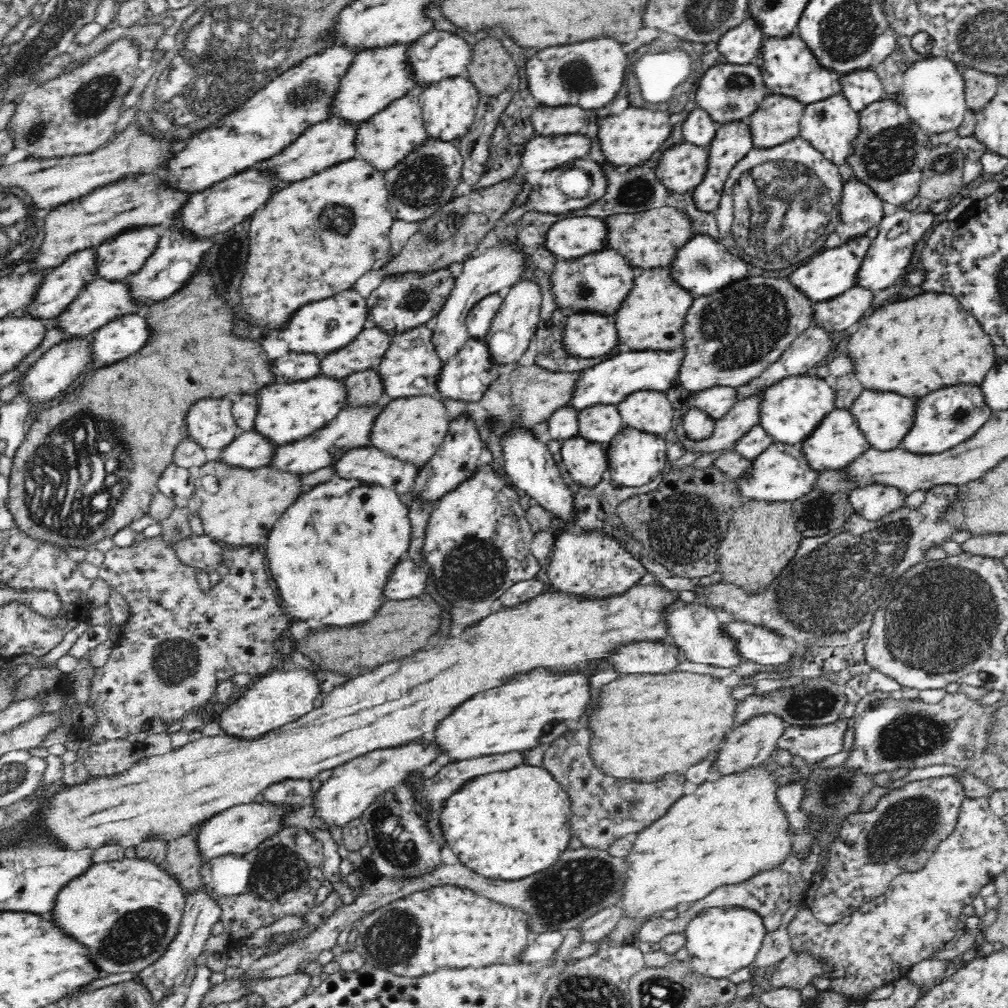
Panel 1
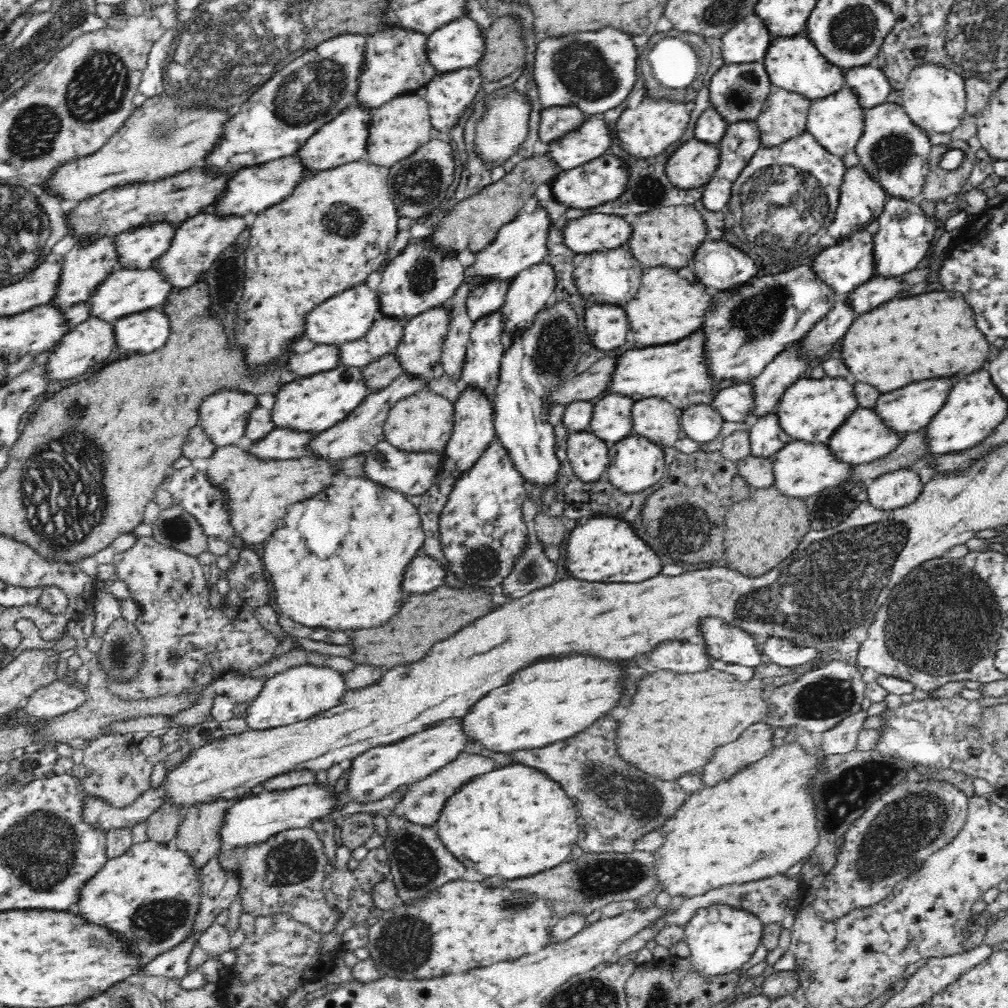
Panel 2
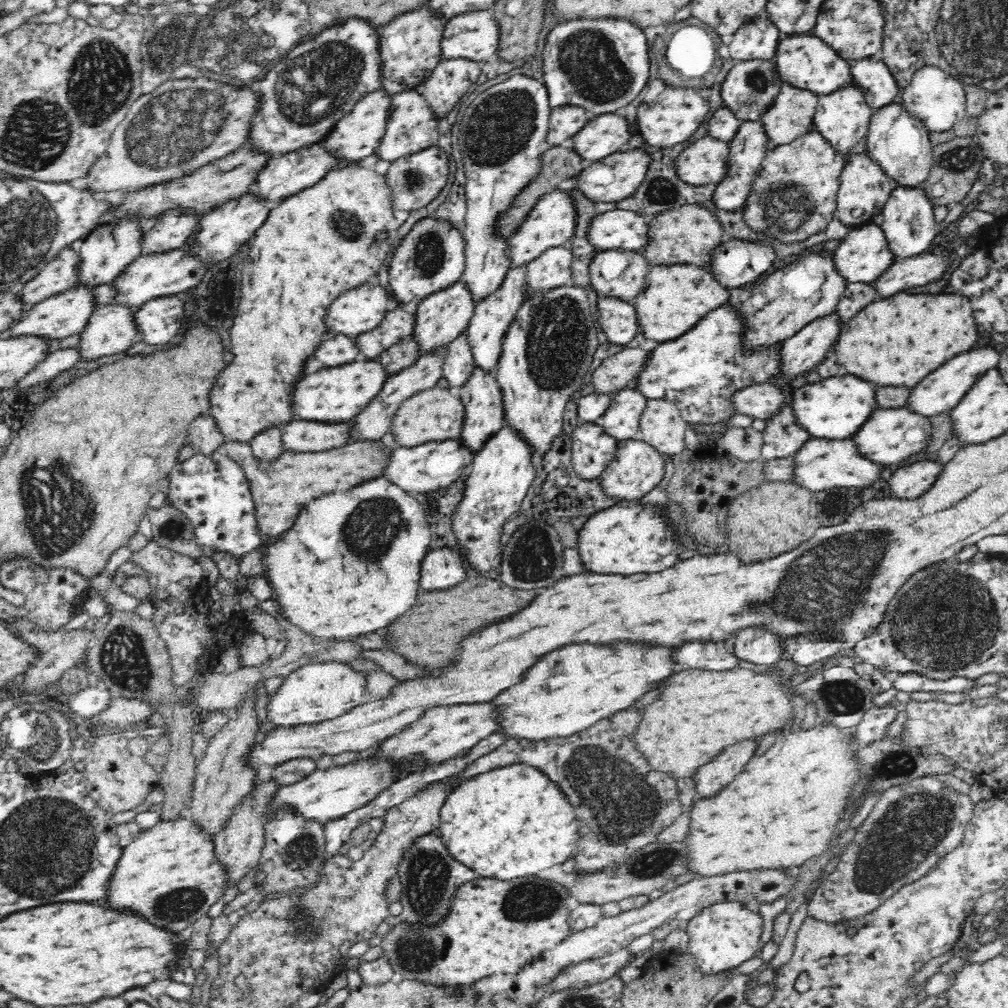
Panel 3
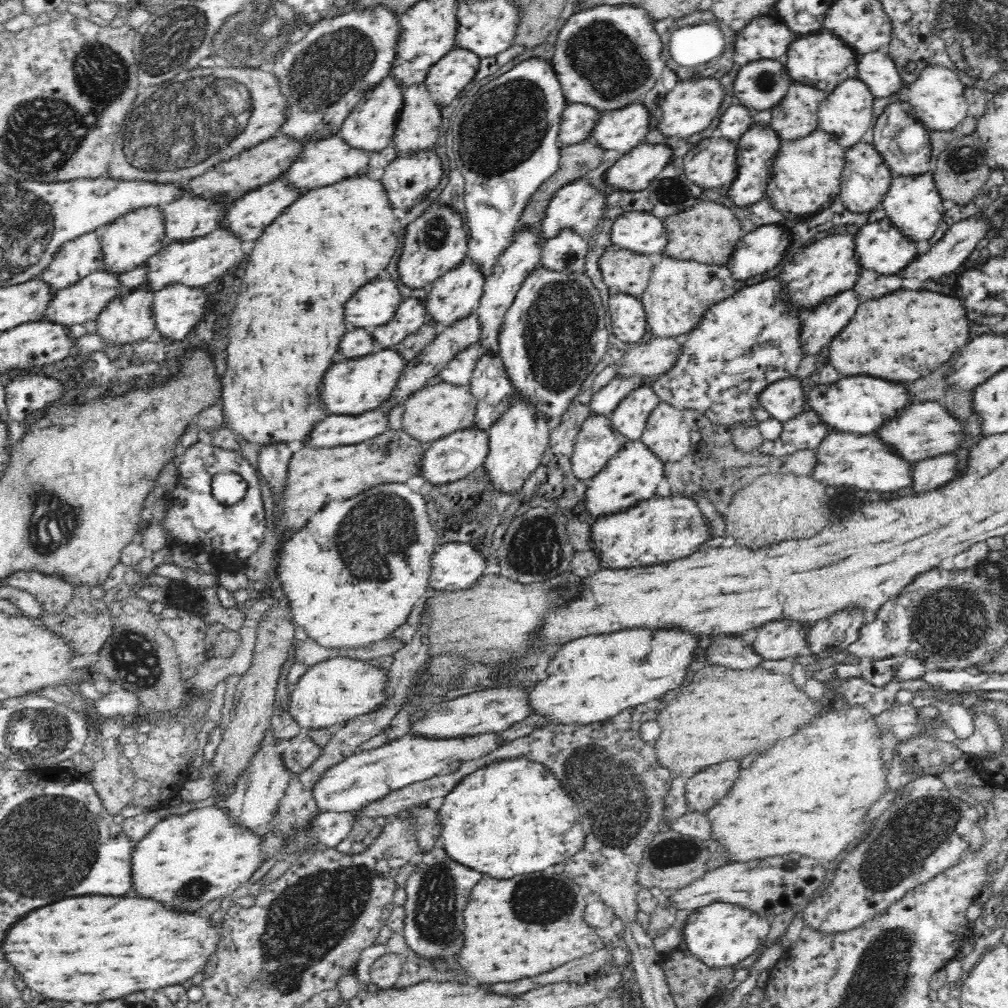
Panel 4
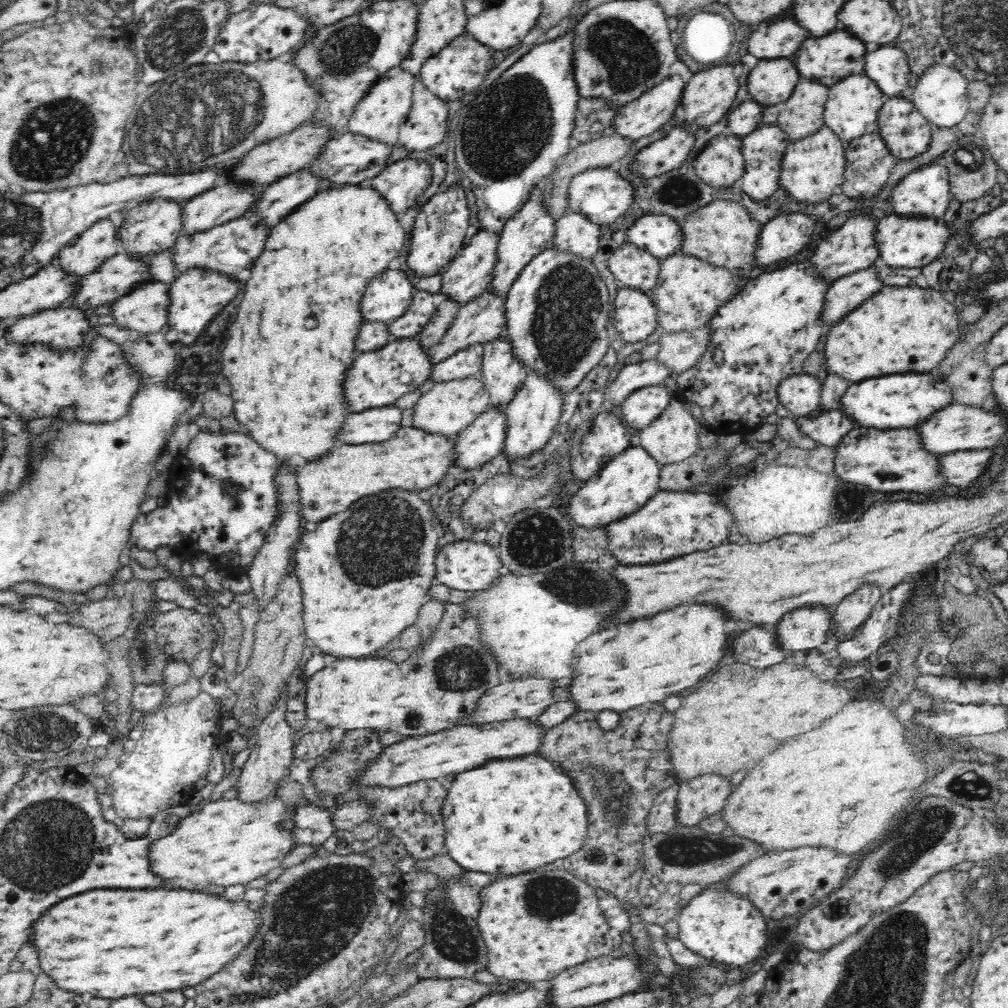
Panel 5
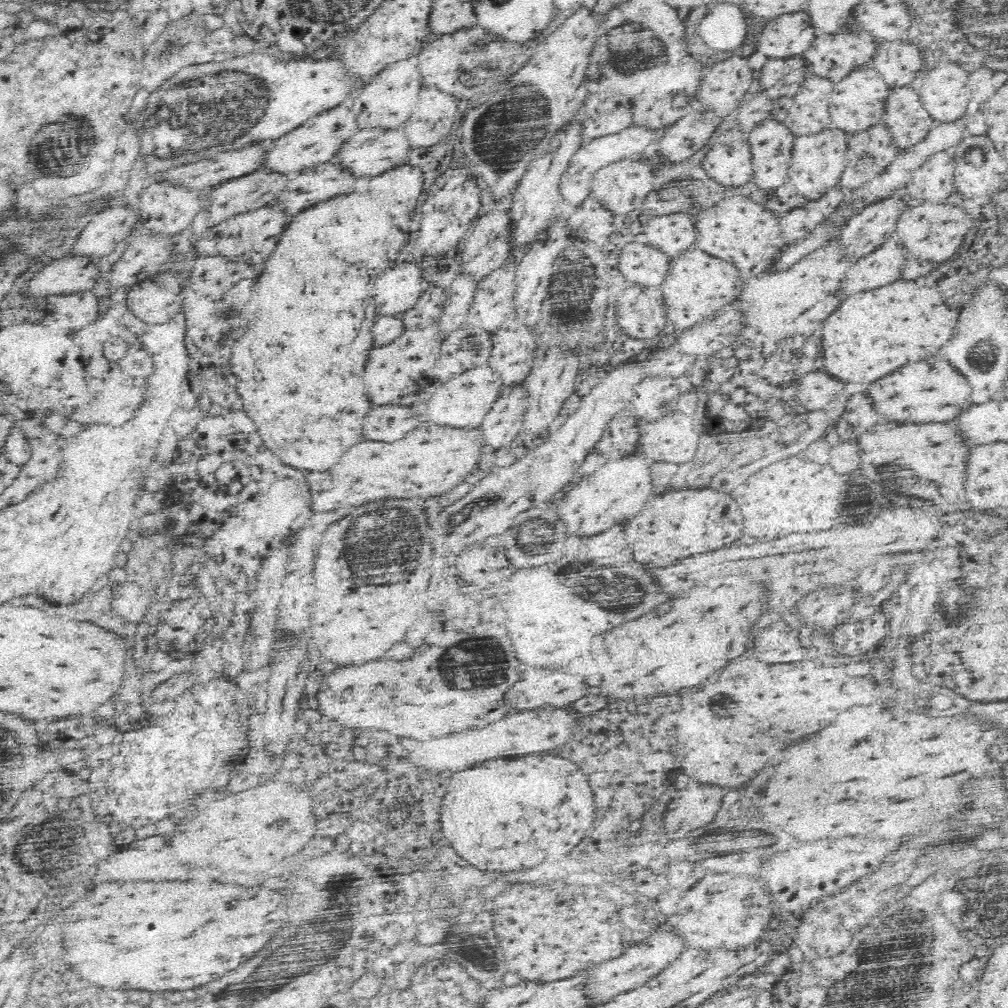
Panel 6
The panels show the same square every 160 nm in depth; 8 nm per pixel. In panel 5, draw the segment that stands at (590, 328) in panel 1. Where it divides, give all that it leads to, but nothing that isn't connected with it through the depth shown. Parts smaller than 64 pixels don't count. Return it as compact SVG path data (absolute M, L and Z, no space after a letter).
M621 289L613 302L612 321L626 342L646 340L658 324L658 309L651 292Z

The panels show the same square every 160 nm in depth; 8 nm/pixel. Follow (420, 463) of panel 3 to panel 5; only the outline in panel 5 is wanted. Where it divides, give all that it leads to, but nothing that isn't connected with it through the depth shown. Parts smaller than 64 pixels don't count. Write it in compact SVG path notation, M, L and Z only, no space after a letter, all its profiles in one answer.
M491 405L474 422L457 434L456 467L471 469L487 463L504 451L508 417L504 406Z

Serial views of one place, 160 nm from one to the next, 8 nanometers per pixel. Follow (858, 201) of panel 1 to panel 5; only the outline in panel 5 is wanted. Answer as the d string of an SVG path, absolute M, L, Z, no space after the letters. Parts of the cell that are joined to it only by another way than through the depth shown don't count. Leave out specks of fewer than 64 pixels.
M874 131L872 134L863 134L846 143L847 167L844 171L844 182L841 182L839 191L850 200L868 198L878 194L884 183L889 179L892 168L898 159L888 149L886 141Z

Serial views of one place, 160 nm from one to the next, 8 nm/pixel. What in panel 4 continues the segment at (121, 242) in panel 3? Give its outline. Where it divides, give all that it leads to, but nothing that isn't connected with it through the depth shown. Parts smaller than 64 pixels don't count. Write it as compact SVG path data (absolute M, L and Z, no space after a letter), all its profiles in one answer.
M154 206L131 210L113 223L101 229L105 264L103 270L120 274L136 266L146 264L167 244L167 220L164 214Z

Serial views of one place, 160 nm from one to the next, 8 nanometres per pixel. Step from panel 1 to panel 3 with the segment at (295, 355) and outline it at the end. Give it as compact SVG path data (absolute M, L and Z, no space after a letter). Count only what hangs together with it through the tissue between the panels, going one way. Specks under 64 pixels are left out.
M338 334L332 340L324 342L324 346L320 346L320 354L316 354L316 358L322 360L326 366L340 366L340 364L367 360L362 349L358 347L356 338L346 334Z

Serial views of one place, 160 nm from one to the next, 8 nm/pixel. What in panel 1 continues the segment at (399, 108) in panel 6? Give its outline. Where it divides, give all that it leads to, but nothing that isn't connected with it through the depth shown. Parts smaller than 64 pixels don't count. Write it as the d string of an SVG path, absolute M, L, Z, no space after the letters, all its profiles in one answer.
M334 115L324 122L310 126L282 154L278 154L266 162L260 162L254 168L276 171L276 175L285 184L302 180L302 178L310 178L324 168L327 169L356 158L356 154L358 154L356 152L356 130L358 130L358 126L354 122L346 120L342 115Z

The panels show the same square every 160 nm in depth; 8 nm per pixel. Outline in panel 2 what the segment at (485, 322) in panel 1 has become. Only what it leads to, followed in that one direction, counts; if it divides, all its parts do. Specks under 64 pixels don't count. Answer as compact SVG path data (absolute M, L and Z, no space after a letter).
M476 277L465 301L467 316L474 322L503 306L510 280L498 277Z

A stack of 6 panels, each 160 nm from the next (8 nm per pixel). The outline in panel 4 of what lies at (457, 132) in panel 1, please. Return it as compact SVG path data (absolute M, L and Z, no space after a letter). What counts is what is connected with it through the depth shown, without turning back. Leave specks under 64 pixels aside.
M455 46L427 72L425 83L432 99L443 106L450 105L459 92L472 82L480 68L479 54L468 47Z

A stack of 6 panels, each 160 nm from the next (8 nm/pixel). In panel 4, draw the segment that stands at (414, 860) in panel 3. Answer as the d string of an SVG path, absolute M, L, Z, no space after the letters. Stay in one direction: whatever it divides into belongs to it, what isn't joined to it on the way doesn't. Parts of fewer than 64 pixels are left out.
M438 846L430 853L420 854L414 861L416 862L416 872L410 874L404 886L407 894L407 901L404 908L406 918L404 920L405 926L402 928L402 933L409 945L411 956L415 960L431 961L431 964L440 962L457 962L458 956L462 954L464 944L466 944L466 937L462 936L466 930L466 923L464 923L464 910L466 904L472 898L472 890L474 886L484 878L484 874L476 872L476 870L468 870L468 866L460 866L452 860L442 847Z

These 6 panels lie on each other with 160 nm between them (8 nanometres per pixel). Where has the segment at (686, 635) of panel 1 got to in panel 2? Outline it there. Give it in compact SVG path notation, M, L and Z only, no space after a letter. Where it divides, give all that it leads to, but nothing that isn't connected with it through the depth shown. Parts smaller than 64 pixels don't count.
M704 618L702 631L706 649L716 660L750 668L766 661L762 654L762 640L742 627L725 623L720 618Z

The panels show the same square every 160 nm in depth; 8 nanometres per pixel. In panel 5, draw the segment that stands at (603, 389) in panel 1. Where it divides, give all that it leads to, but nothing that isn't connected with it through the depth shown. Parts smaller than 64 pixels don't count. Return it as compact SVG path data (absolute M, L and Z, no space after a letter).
M803 254L799 258L785 262L780 266L768 270L761 270L760 274L756 275L756 280L752 276L749 280L745 281L741 292L732 301L726 302L724 306L720 306L718 313L715 314L709 323L712 325L714 336L712 336L712 345L706 350L705 356L694 367L674 376L672 381L670 381L669 386L672 396L682 400L685 404L693 405L695 410L701 415L709 438L723 440L725 442L733 441L738 435L751 432L764 424L765 421L772 420L774 418L774 412L776 412L776 408L779 406L778 386L780 386L780 382L786 377L800 375L803 365L809 358L811 352L819 349L819 341L823 339L829 327L826 325L826 321L824 321L824 313L822 312L824 312L824 304L827 301L827 293L831 288L831 282L826 279L826 275L822 271L816 269L817 264L814 264L814 266L812 264L813 262L810 262L810 258L806 254Z

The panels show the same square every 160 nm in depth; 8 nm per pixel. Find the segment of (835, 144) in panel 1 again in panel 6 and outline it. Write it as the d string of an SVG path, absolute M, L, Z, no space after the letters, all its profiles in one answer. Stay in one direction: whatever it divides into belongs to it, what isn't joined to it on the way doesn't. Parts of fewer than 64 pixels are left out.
M872 65L853 70L833 85L827 98L827 113L831 126L849 136L884 122L885 104L891 91L892 88L886 84L882 75Z

